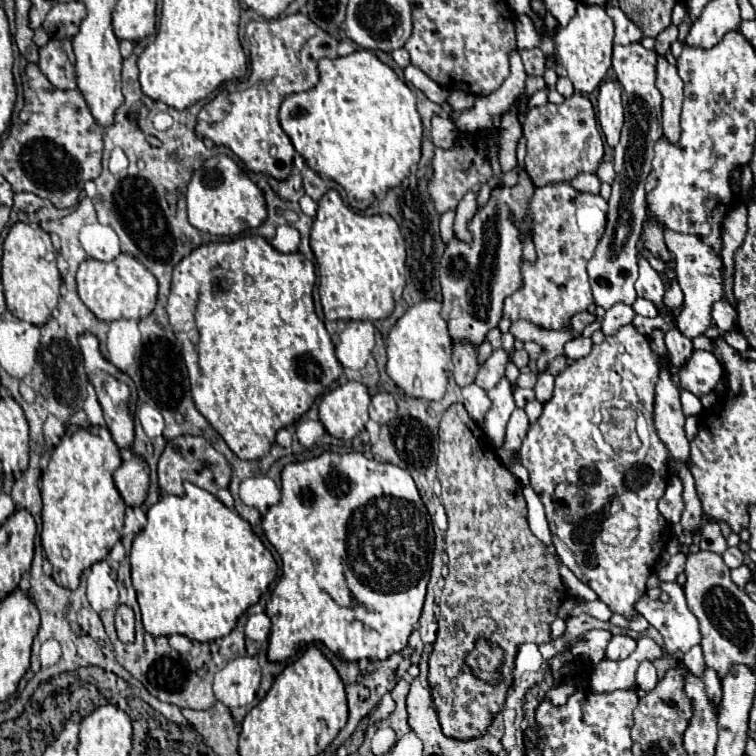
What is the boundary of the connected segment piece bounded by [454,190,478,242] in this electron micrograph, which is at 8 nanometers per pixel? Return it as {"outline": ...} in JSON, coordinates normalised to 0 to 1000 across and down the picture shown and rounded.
{"outline":[[[619,251],[614,257],[614,262],[608,265],[606,275],[603,275],[603,294],[601,294],[601,307],[603,307],[603,315],[608,317],[616,317],[622,320],[622,310],[619,310],[619,288],[624,288],[624,283],[630,280],[630,262],[632,257],[627,251]]]}

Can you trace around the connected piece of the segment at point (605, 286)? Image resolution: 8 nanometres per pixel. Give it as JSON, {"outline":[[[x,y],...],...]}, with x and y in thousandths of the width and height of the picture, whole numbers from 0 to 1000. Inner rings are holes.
{"outline":[[[836,56],[831,61],[812,61],[812,79],[810,90],[815,95],[817,108],[823,111],[823,138],[825,138],[825,169],[823,183],[812,198],[812,220],[815,220],[815,238],[810,243],[810,259],[804,265],[804,294],[802,304],[786,331],[786,339],[778,347],[778,362],[780,362],[780,378],[786,389],[786,402],[796,405],[799,410],[810,407],[817,399],[839,402],[841,397],[841,381],[839,373],[844,368],[844,331],[841,320],[849,304],[849,294],[854,288],[854,257],[852,257],[852,241],[857,228],[862,225],[862,209],[865,209],[865,190],[876,183],[876,127],[868,116],[868,69],[847,61],[847,56]]]}

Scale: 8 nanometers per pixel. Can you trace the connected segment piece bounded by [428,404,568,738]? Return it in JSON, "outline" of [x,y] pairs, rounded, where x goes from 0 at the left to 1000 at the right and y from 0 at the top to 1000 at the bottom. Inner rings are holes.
{"outline":[[[598,534],[582,558],[582,601],[579,601],[579,635],[585,640],[585,664],[593,680],[590,701],[590,733],[593,762],[579,796],[579,844],[569,865],[566,902],[571,923],[579,939],[582,960],[587,971],[601,976],[630,976],[640,971],[651,944],[667,934],[669,910],[680,884],[683,857],[693,849],[728,849],[728,825],[735,817],[741,799],[751,791],[749,775],[741,765],[741,743],[722,728],[698,698],[693,656],[688,653],[685,635],[656,608],[653,590],[640,579],[638,566],[619,550],[611,534]],[[640,847],[664,857],[667,870],[659,884],[661,899],[643,902],[630,897],[614,870],[630,857],[630,849]]]}

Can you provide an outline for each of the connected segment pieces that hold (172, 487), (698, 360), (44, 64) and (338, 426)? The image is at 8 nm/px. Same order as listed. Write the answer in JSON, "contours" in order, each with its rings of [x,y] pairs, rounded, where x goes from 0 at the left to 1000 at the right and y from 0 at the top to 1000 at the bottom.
{"contours":[[[[235,577],[225,582],[209,608],[209,635],[214,651],[222,653],[241,653],[241,638],[251,635],[254,640],[275,648],[278,653],[286,653],[291,646],[302,646],[304,640],[304,614],[299,606],[286,598],[270,579],[265,577]]],[[[918,463],[897,492],[899,511],[921,524],[944,519],[950,505],[955,503],[955,495],[955,481],[942,466],[934,463]]],[[[66,53],[58,63],[53,63],[53,95],[79,119],[101,116],[101,95],[98,95],[98,69],[95,58]]],[[[460,503],[423,529],[423,556],[434,574],[460,582],[487,558],[489,519],[479,505]]]]}

